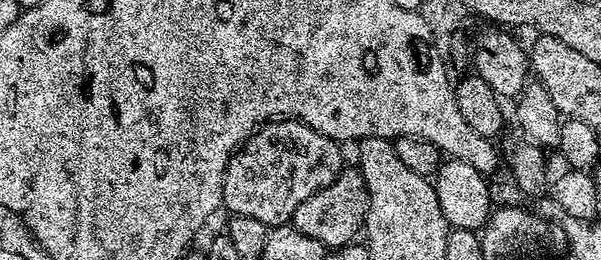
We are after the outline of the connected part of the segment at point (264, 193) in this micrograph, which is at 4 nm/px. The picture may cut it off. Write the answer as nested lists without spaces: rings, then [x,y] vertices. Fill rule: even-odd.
[[[278,118],[267,122],[258,127],[229,159],[224,174],[222,207],[225,210],[228,209],[227,212],[230,215],[259,220],[267,228],[276,227],[278,224],[288,224],[292,221],[295,206],[299,206],[299,202],[307,202],[311,194],[335,182],[335,178],[343,170],[341,148],[342,145],[338,141],[319,134],[319,130],[307,126],[301,120]]]

